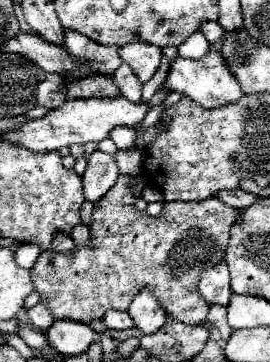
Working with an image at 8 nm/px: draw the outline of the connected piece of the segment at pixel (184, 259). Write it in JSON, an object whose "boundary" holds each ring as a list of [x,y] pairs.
{"boundary":[[[119,175],[117,183],[95,203],[93,221],[89,223],[91,239],[85,245],[75,245],[71,253],[57,253],[47,249],[35,261],[31,275],[35,289],[41,293],[41,299],[49,305],[49,311],[55,319],[73,319],[81,323],[89,323],[91,319],[101,319],[109,309],[125,311],[139,289],[149,287],[159,303],[165,307],[169,315],[175,319],[197,325],[203,323],[209,311],[209,303],[199,295],[197,275],[201,267],[209,267],[209,263],[219,263],[225,259],[225,249],[229,241],[229,227],[235,221],[235,209],[225,207],[217,197],[207,197],[197,203],[173,201],[165,203],[161,215],[149,217],[145,211],[137,211],[133,205],[137,201],[135,193],[135,177]]]}

